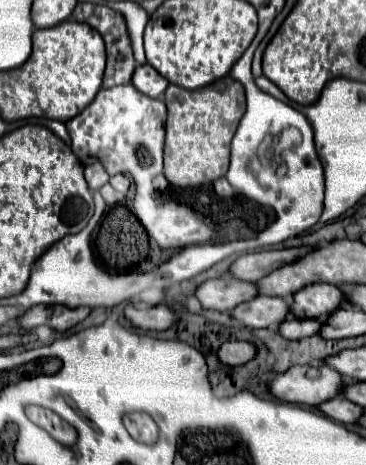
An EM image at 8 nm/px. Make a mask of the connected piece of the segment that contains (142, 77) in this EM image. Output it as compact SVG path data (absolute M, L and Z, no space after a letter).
M144 63L144 65L136 65L136 71L132 73L132 85L148 97L160 97L168 87L168 81L160 77L152 65Z

